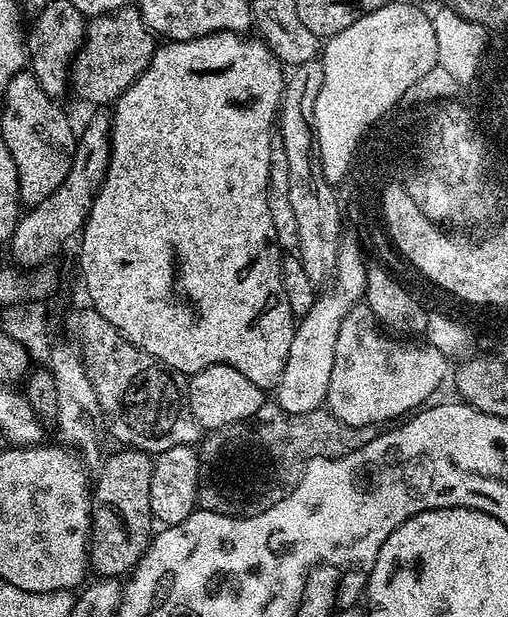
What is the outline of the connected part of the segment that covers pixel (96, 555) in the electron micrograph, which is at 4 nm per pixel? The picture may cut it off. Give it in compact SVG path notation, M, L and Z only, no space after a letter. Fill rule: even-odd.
M121 448L106 463L101 463L102 471L98 474L98 483L92 486L92 498L95 503L106 506L103 510L95 509L92 514L92 541L90 544L90 566L95 575L102 578L115 578L134 569L142 559L142 553L150 546L152 515L150 512L150 481L154 471L151 455L145 450Z

